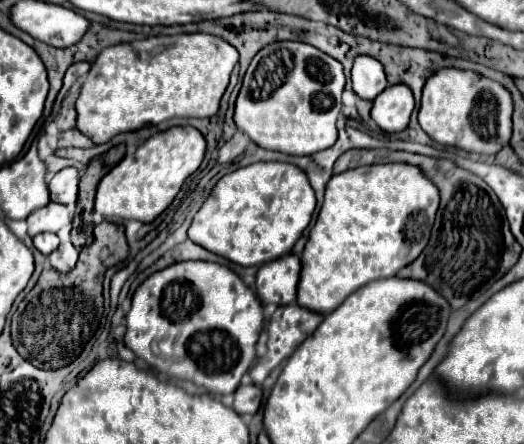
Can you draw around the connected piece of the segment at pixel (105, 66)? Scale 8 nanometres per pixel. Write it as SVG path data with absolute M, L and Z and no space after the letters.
M205 33L147 37L107 47L91 65L77 99L77 129L101 145L117 133L173 117L213 117L237 61L239 51L231 43Z

